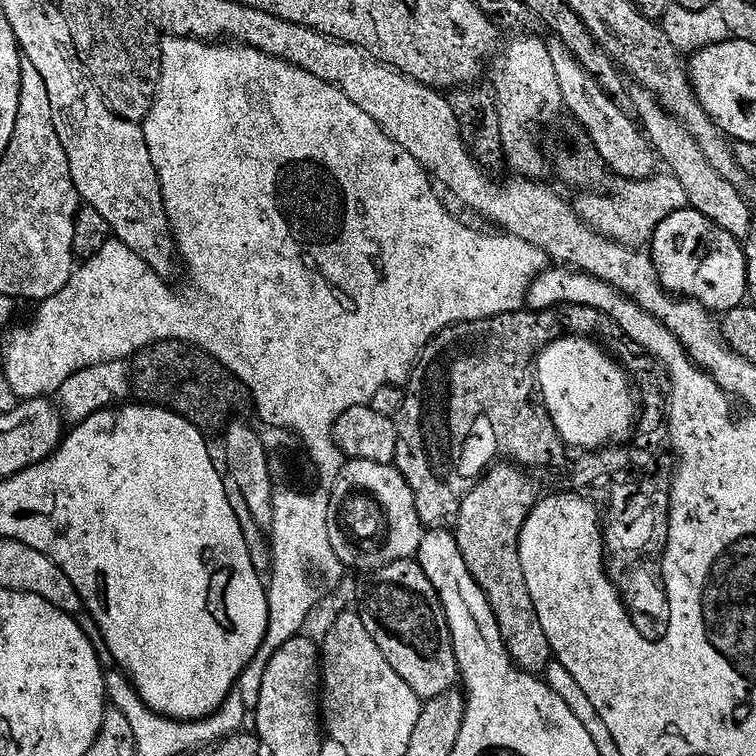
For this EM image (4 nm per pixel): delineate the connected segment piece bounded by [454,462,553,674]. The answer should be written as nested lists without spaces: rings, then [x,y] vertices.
[[[500,462],[495,466],[488,468],[486,472],[476,481],[473,489],[470,490],[470,494],[466,494],[466,498],[462,502],[461,516],[459,525],[454,530],[454,535],[458,546],[462,550],[462,558],[466,558],[466,566],[470,570],[472,577],[478,582],[478,586],[482,586],[482,590],[486,594],[486,598],[490,602],[490,606],[494,610],[496,615],[496,621],[500,627],[500,636],[504,640],[504,644],[508,648],[508,653],[512,655],[513,660],[516,662],[518,668],[523,668],[524,671],[533,674],[539,673],[539,668],[544,668],[553,659],[552,648],[548,645],[548,639],[546,638],[546,630],[542,630],[542,622],[538,622],[538,614],[534,610],[534,602],[530,598],[530,590],[526,590],[526,574],[522,574],[522,558],[520,557],[520,535],[522,534],[522,526],[526,522],[526,518],[532,513],[532,508],[536,504],[538,499],[538,493],[536,493],[536,484],[531,480],[527,471],[521,470],[519,467],[513,466],[508,462]]]

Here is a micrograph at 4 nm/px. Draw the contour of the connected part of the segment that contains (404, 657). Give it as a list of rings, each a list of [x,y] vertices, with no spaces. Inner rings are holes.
[[[415,558],[396,561],[373,571],[364,584],[358,612],[363,617],[366,630],[378,644],[390,666],[418,694],[421,701],[433,700],[453,691],[460,680],[460,667],[454,654],[452,635],[446,614],[426,570]]]

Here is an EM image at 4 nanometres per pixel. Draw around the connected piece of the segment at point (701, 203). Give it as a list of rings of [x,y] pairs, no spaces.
[[[636,90],[632,96],[632,104],[636,107],[635,115],[638,117],[639,127],[662,161],[663,167],[675,176],[678,182],[682,182],[682,190],[686,190],[686,198],[693,210],[701,212],[706,218],[710,218],[710,222],[726,230],[726,234],[743,242],[750,234],[750,226],[754,222],[752,208],[744,201],[745,193],[726,182],[722,174],[718,174],[718,170],[714,170],[714,166],[706,162],[706,154],[702,154],[698,142],[694,142],[692,135],[664,111],[655,96],[643,90]]]

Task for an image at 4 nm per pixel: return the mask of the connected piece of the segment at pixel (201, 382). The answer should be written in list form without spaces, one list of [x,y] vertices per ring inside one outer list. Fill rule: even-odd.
[[[175,342],[151,344],[149,348],[143,348],[141,352],[136,353],[130,367],[132,370],[132,387],[135,395],[143,403],[168,409],[168,411],[186,418],[198,431],[205,434],[223,433],[229,424],[243,421],[248,418],[248,415],[250,417],[253,415],[254,405],[251,395],[241,380],[232,372],[228,372],[226,366],[219,364],[213,356],[207,356],[198,348]]]

